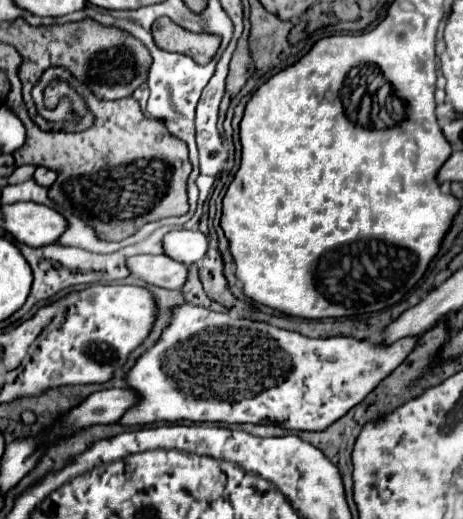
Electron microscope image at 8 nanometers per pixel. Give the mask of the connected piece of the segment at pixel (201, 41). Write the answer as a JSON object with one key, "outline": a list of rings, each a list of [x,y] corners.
{"outline":[[[167,18],[155,20],[153,40],[155,40],[155,44],[159,44],[159,48],[163,48],[167,52],[191,56],[197,64],[207,64],[215,56],[219,44],[221,44],[219,36],[193,34],[189,30],[183,30],[181,26],[177,26],[175,22],[171,22]]]}

